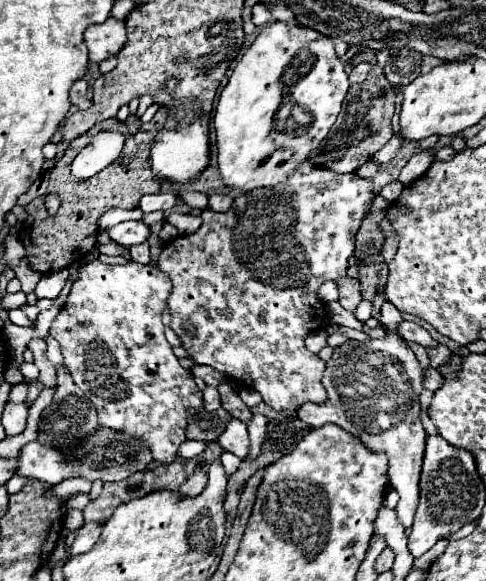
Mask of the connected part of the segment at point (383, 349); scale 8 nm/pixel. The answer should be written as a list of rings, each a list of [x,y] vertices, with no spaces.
[[[384,300],[380,323],[386,327],[386,338],[356,342],[346,340],[326,362],[322,384],[328,392],[324,404],[302,404],[298,418],[310,428],[328,422],[338,424],[346,432],[360,438],[370,450],[388,456],[390,488],[400,494],[396,516],[404,528],[412,526],[418,506],[418,480],[422,468],[422,450],[426,432],[420,424],[418,396],[422,392],[422,366],[414,352],[404,344],[397,328],[403,318],[396,306]]]

